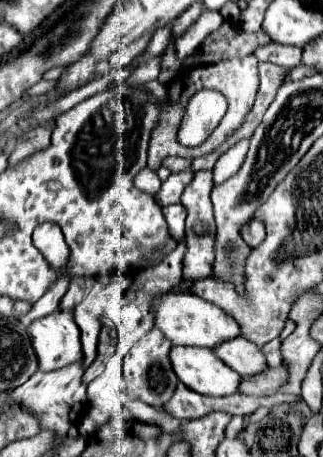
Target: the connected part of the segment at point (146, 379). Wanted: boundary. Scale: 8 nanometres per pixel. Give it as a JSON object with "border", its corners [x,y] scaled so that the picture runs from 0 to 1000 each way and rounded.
{"border":[[[474,716],[449,737],[437,737],[424,746],[424,755],[387,781],[387,799],[381,799],[381,825],[399,838],[406,869],[437,873],[486,895],[498,895],[523,877],[523,869],[536,864],[536,856],[548,847],[548,821],[542,821],[542,812],[529,803],[529,786],[523,786],[529,759],[536,759],[536,751],[486,716]]]}

